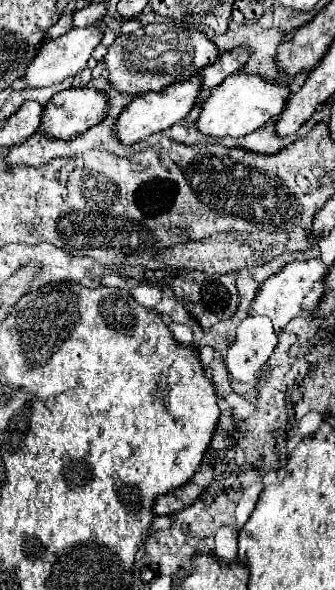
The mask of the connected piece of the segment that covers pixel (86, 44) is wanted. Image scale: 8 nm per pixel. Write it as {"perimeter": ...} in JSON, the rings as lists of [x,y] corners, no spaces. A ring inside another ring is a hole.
{"perimeter":[[[97,25],[85,27],[85,29],[71,29],[69,33],[61,35],[59,39],[49,39],[43,43],[43,47],[39,49],[39,55],[35,57],[35,61],[29,65],[27,73],[25,73],[25,83],[29,89],[33,87],[47,87],[53,83],[61,83],[67,77],[75,77],[79,71],[83,71],[87,67],[87,61],[93,53],[93,49],[101,43],[103,33],[99,33]]]}

